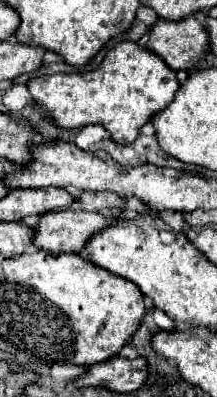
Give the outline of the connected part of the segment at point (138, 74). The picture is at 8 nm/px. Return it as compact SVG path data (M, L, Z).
M119 42L97 70L87 74L37 76L29 80L27 88L57 126L73 130L89 124L103 124L115 142L131 144L137 140L141 126L169 106L179 90L179 80L155 52L137 42Z

